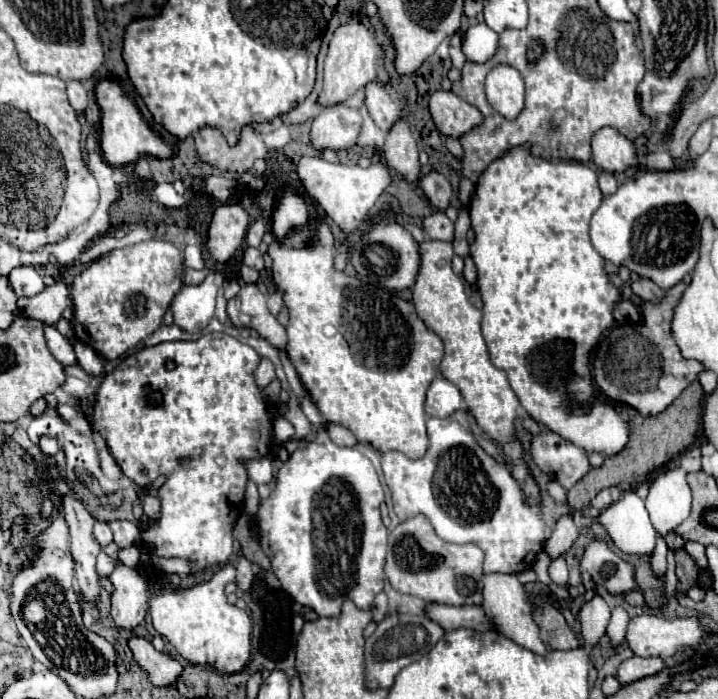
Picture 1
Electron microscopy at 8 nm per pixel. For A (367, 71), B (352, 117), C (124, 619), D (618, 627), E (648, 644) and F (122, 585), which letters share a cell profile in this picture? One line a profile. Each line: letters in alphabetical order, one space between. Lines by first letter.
A
B
C F
D
E

